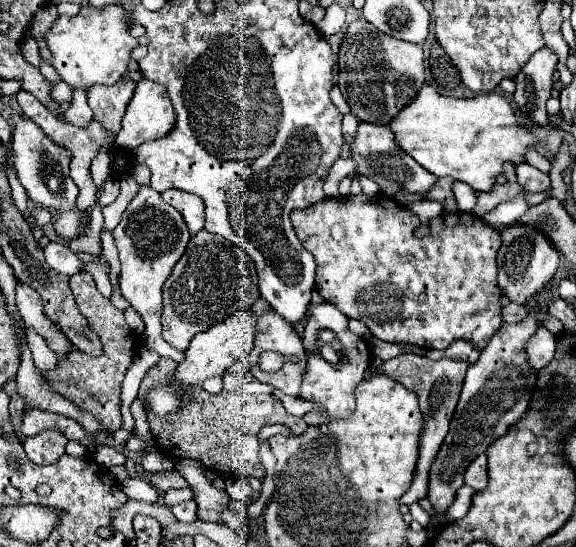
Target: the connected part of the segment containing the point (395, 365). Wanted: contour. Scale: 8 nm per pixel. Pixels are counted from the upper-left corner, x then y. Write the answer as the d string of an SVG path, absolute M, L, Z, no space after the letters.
M402 353L402 355L386 361L380 367L380 373L386 373L392 379L398 379L410 391L416 391L416 395L420 399L420 409L422 409L424 419L426 419L426 429L424 429L422 439L420 439L418 469L416 469L416 475L414 475L414 481L412 481L410 489L400 499L406 505L412 505L412 503L420 501L422 497L426 497L428 471L430 471L430 465L432 465L432 461L434 461L434 457L436 457L446 433L448 433L448 425L450 425L450 419L454 415L454 409L456 409L456 403L458 403L458 397L460 397L460 391L462 391L462 383L464 383L464 375L466 375L468 365L470 363L462 361L462 359L432 361L428 357L420 357L420 355L414 355L414 353Z

